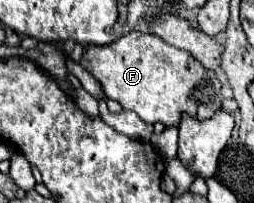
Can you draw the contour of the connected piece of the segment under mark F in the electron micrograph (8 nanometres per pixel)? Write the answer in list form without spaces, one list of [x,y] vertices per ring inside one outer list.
[[[130,31],[104,47],[88,45],[80,59],[80,65],[102,83],[108,99],[116,99],[122,105],[122,109],[126,109],[126,111],[136,111],[136,115],[146,123],[160,121],[166,127],[176,127],[180,123],[182,115],[190,115],[198,121],[204,121],[204,119],[210,119],[214,113],[218,113],[218,109],[222,107],[220,81],[214,75],[214,71],[202,67],[188,51],[176,49],[150,33]]]

